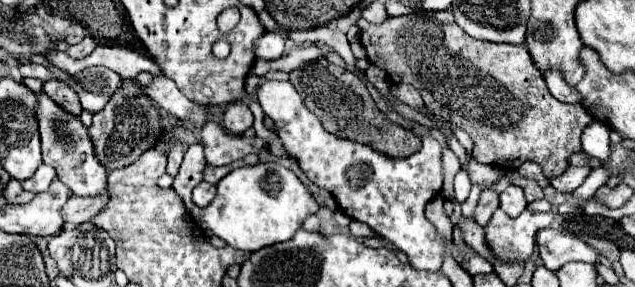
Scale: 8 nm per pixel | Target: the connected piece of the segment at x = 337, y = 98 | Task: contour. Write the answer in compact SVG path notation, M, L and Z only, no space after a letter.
M319 59L319 61L311 61L311 63L303 65L297 71L291 71L289 81L303 97L305 107L317 115L323 129L329 131L331 135L369 145L375 151L379 151L387 157L393 157L393 159L409 157L421 149L421 139L417 135L413 135L411 131L403 129L397 123L391 123L377 109L365 83L355 73L351 73L343 67L335 67L325 59Z

